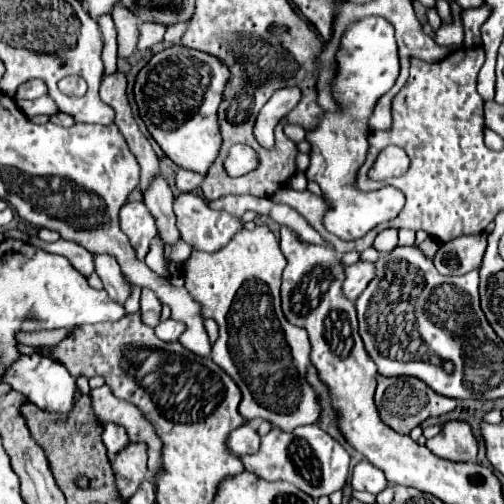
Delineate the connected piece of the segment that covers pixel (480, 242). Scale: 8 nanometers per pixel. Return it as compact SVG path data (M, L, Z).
M462 235L448 243L442 243L434 265L442 275L464 275L478 269L486 251L486 235Z

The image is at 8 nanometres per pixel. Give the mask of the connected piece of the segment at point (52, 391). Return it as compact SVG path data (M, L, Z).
M22 355L4 375L4 381L12 385L12 389L24 393L30 403L38 405L44 411L50 413L68 413L72 411L72 405L76 405L76 377L68 373L68 369L60 363L56 363L50 357L44 355Z

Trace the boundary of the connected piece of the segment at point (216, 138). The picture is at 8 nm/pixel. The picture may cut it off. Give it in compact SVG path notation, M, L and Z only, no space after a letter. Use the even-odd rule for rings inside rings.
M174 45L156 53L138 73L134 97L140 109L140 117L162 151L178 167L206 175L218 157L222 139L216 111L226 83L228 67L224 67L220 59L182 45Z

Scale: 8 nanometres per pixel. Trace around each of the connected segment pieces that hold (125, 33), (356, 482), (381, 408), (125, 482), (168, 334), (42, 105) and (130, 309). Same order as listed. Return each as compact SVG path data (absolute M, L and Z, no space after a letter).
M116 5L112 11L112 19L116 23L118 31L118 57L130 57L136 51L136 39L138 39L138 19L132 15L126 7Z
M360 461L352 473L352 487L356 491L368 491L378 495L380 491L388 487L388 481L386 481L386 475L378 467L374 467L368 461Z
M378 375L376 379L378 379L378 387L376 387L376 395L374 395L376 409L380 413L380 419L390 429L394 429L396 433L410 435L410 431L414 427L418 427L424 419L448 413L448 411L452 411L456 407L456 399L438 395L426 383L420 383L420 379L408 379L408 377L404 377L404 379L388 379L384 375Z
M130 443L112 461L112 469L116 473L116 485L124 501L132 497L138 491L140 483L146 479L146 471L148 471L146 451L148 447L144 447L144 443Z
M168 319L164 323L158 323L158 327L154 329L156 331L156 337L162 339L162 341L176 341L180 337L180 333L184 329L180 329L182 323L176 323L174 319Z
M44 95L40 99L34 99L34 101L18 101L18 107L24 111L24 115L28 117L34 117L34 115L54 115L58 109L56 109L56 103Z
M132 285L132 293L130 297L126 300L124 304L124 308L127 314L135 313L140 310L140 295L141 295L141 288L135 285Z

